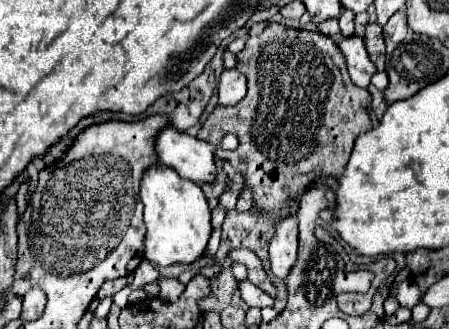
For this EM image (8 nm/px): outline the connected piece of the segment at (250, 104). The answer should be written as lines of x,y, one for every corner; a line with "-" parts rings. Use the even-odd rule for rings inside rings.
268,24
262,34
248,36
244,50
236,54
236,68
248,78
248,94
236,106
216,106
202,124
198,136
216,147
216,162
226,158
230,160
232,168
244,176
244,188
252,190
254,208
264,214
272,214
276,220
282,220
292,214
300,202
300,196
316,182
326,176
338,180
338,176
344,172
356,136
372,128
368,118
371,95
368,90
352,84
348,70
344,76
344,56
336,42
322,32
-
228,132
238,136
236,150
220,148
220,140

